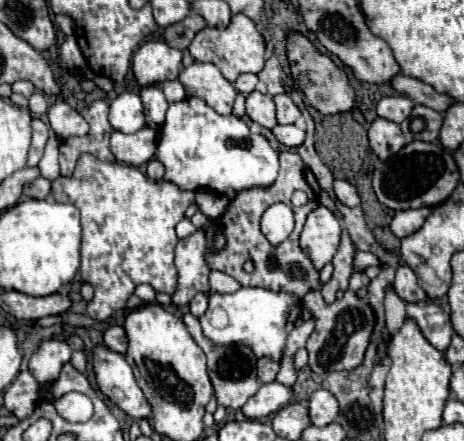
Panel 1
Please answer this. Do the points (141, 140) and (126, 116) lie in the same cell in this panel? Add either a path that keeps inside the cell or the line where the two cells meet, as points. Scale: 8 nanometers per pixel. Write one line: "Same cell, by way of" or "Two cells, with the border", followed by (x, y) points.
Two cells, with the border (113, 130), (118, 130), (122, 131), (122, 133), (130, 134), (135, 133), (136, 131), (139, 131), (140, 129), (143, 129), (145, 126), (147, 126)

